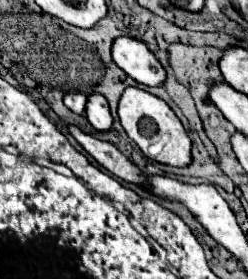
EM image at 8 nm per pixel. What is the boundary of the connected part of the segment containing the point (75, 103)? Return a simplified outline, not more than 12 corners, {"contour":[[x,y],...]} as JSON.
{"contour":[[80,93],[64,95],[64,105],[84,115],[86,95]]}

